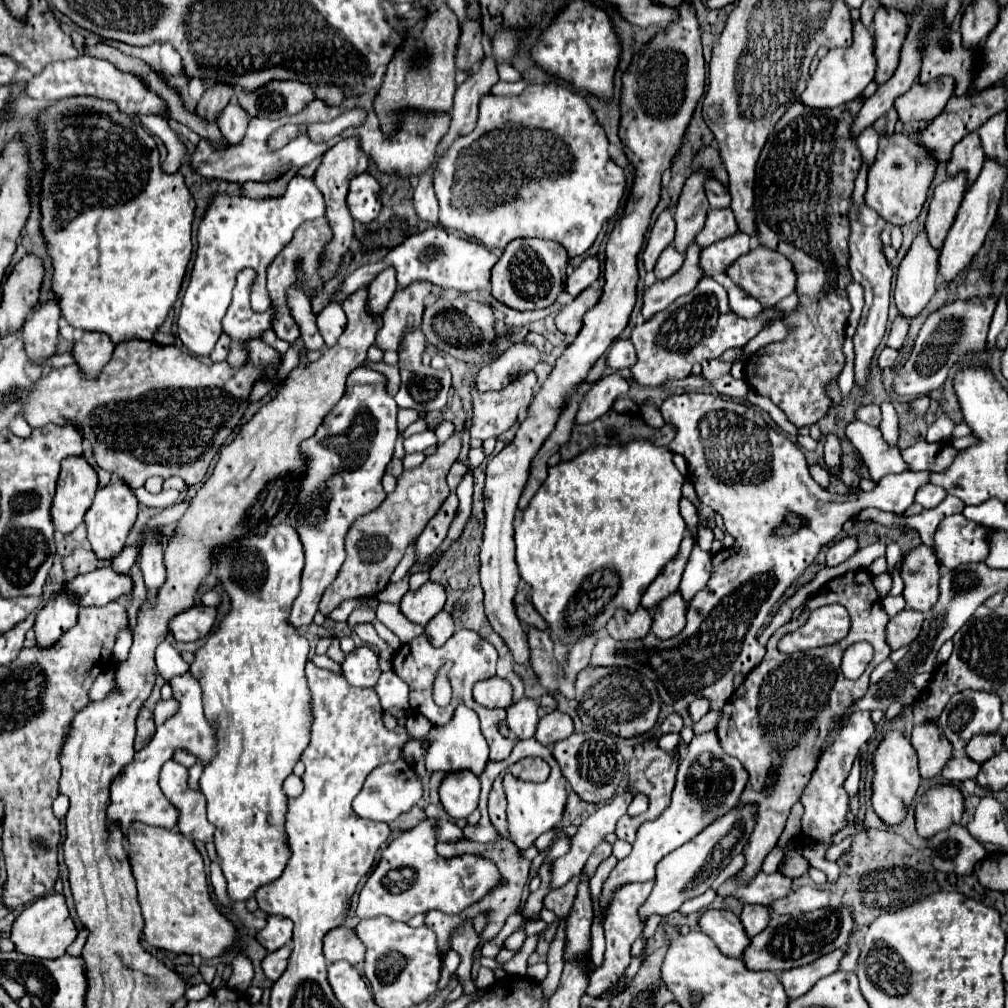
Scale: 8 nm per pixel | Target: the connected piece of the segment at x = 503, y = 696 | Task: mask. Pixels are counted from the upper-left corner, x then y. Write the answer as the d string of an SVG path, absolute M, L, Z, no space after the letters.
M492 676L474 686L474 700L486 708L508 708L512 704L512 686L508 680Z

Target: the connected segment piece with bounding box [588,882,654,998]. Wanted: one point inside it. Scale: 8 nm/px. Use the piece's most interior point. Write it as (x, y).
(622, 926)

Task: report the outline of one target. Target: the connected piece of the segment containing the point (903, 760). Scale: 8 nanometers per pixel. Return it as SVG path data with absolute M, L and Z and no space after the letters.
M888 732L874 754L874 782L872 782L872 806L884 824L894 826L904 820L908 804L912 804L912 798L916 796L918 784L920 774L916 750L912 750L912 744L904 738L902 732Z

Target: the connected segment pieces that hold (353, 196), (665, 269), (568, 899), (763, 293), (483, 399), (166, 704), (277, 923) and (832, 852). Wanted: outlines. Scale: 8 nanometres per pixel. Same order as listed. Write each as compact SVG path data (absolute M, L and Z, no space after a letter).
M368 172L356 176L350 182L346 196L350 216L360 224L370 224L380 214L380 184Z
M668 246L668 248L660 254L660 258L658 258L656 266L654 266L654 276L656 276L656 280L670 278L670 276L682 266L682 262L684 262L684 256L678 254L678 252L674 250L674 246Z
M572 878L566 886L562 886L560 890L552 890L548 892L548 896L544 898L544 908L554 910L558 918L566 916L568 910L572 908L572 900L576 896L576 886L578 886L580 878Z
M758 246L756 250L750 250L748 254L740 256L736 262L732 262L726 270L728 278L740 286L742 290L746 290L752 298L760 300L764 306L772 306L776 302L780 302L782 298L790 296L794 292L794 286L796 286L796 272L794 272L794 266L790 260L786 260L782 254L778 254L776 250L770 250L770 248L764 248L764 246Z
M528 372L512 380L512 384L508 384L500 392L478 394L478 390L472 388L472 438L486 440L490 436L500 436L502 432L506 432L518 420L520 408L528 408L528 404L532 402L534 386L536 374Z
M170 698L169 700L160 700L154 711L153 711L153 719L156 726L163 724L172 714L175 714L179 708L179 703L174 698Z
M268 916L268 924L256 934L258 942L268 950L274 952L286 946L292 940L292 922L284 916Z
M846 836L840 844L832 844L832 846L828 848L828 852L826 852L828 860L838 860L838 858L842 856L842 852L844 852L850 844L852 844L852 836Z

